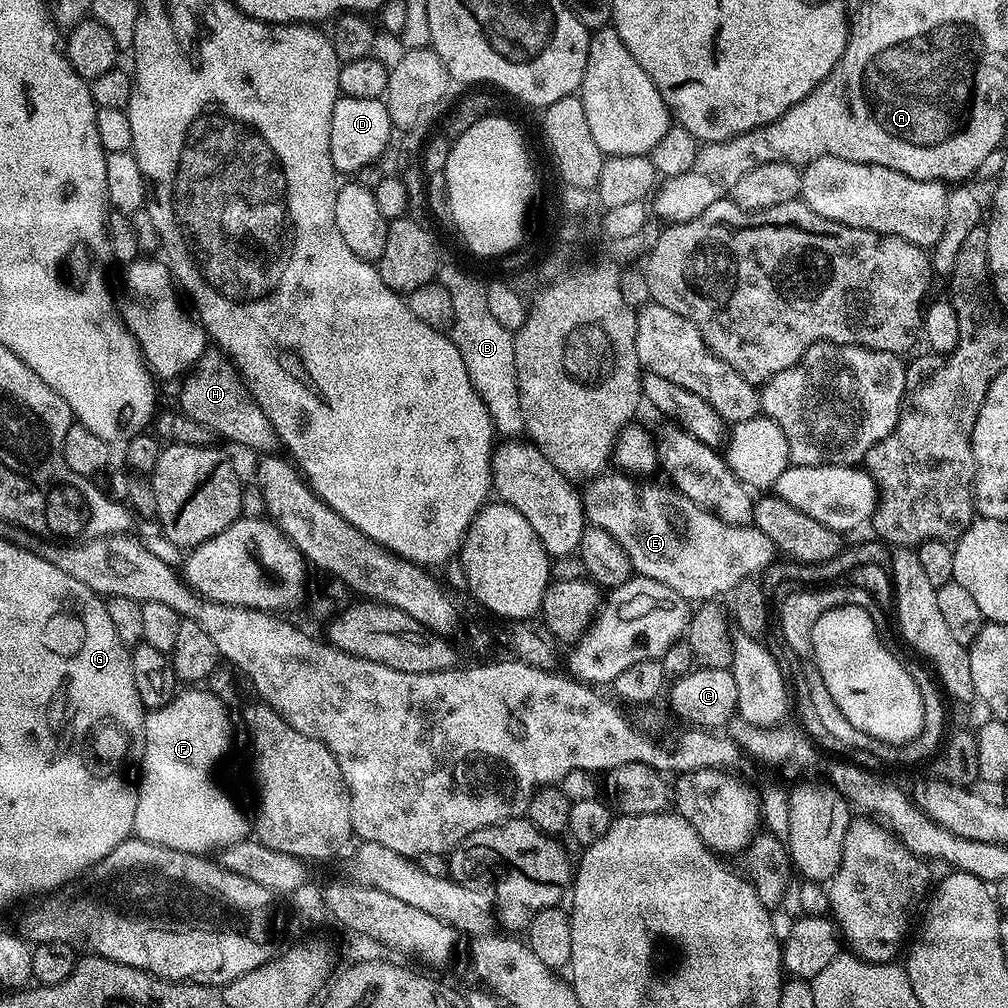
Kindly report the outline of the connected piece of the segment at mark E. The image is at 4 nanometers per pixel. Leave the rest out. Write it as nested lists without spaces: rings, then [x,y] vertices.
[[[608,475],[593,476],[585,483],[588,485],[582,488],[584,514],[591,527],[606,530],[616,539],[618,546],[626,550],[635,575],[654,578],[654,582],[670,586],[674,594],[689,602],[712,602],[719,597],[716,596],[719,592],[731,593],[733,588],[763,573],[768,565],[773,563],[778,549],[772,545],[770,538],[766,538],[766,534],[762,534],[762,530],[755,526],[722,522],[713,512],[699,508],[697,504],[690,502],[690,498],[686,498],[671,486],[657,490],[656,500],[660,503],[657,508],[647,508],[636,493],[635,482],[628,477],[631,475]]]

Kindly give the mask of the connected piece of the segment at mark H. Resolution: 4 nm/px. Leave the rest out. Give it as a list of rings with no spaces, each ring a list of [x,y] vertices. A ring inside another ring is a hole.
[[[206,350],[198,362],[183,377],[180,388],[180,408],[183,415],[202,422],[217,437],[225,436],[229,445],[241,444],[257,454],[272,454],[277,451],[276,431],[266,418],[262,406],[249,392],[240,378],[240,373],[231,360],[219,350]]]

